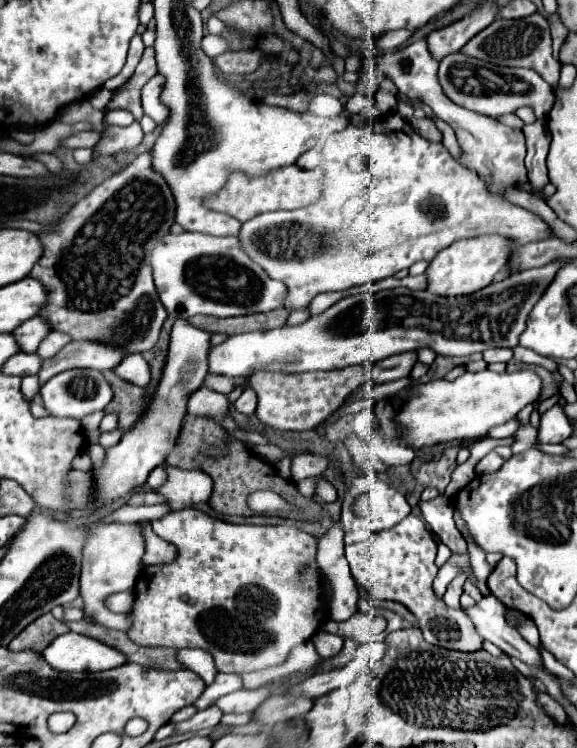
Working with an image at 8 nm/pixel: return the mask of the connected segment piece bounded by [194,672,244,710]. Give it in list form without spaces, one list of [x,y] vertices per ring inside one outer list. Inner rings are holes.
[[[218,672],[216,680],[210,686],[206,686],[204,694],[198,698],[198,702],[194,706],[198,710],[204,710],[210,704],[214,704],[214,700],[218,700],[220,696],[236,692],[236,690],[242,690],[242,688],[244,688],[242,686],[242,678],[238,674],[222,674],[222,672]]]

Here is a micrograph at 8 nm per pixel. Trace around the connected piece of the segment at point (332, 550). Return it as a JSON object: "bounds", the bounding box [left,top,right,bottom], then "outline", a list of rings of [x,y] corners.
{"bounds":[318,522,358,622],"outline":[[[340,522],[334,524],[324,538],[318,542],[318,568],[324,572],[332,586],[330,618],[336,622],[348,620],[356,612],[358,592],[356,582],[350,574],[348,562],[344,558],[344,532]]]}

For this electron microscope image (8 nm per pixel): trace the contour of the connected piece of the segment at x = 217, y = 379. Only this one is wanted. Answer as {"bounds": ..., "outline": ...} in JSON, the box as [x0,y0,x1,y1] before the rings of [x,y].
{"bounds":[204,374,248,394],"outline":[[[208,374],[204,384],[216,392],[222,392],[222,394],[230,394],[234,386],[248,386],[248,380],[246,378],[224,378],[224,376],[216,376],[216,374]]]}

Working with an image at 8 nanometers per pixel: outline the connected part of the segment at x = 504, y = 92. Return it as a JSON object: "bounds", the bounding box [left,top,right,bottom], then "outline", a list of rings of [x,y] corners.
{"bounds":[438,54,554,118],"outline":[[[452,54],[440,60],[438,68],[438,80],[444,90],[444,94],[458,106],[498,118],[508,112],[516,112],[522,106],[534,108],[536,118],[548,116],[552,104],[554,104],[554,88],[536,72],[528,68],[504,68],[494,64],[484,64],[482,60]]]}

